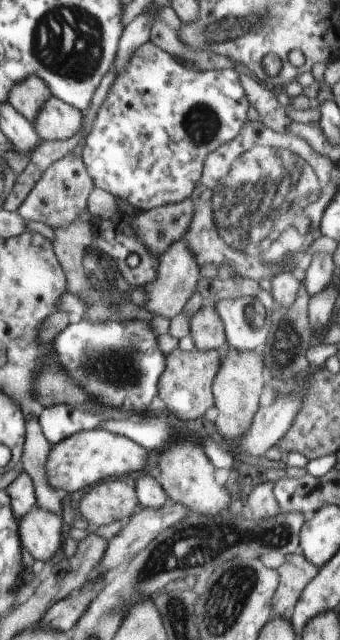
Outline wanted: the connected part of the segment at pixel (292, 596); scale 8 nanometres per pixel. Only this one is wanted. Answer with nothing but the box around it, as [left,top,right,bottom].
[274,553,320,618]

